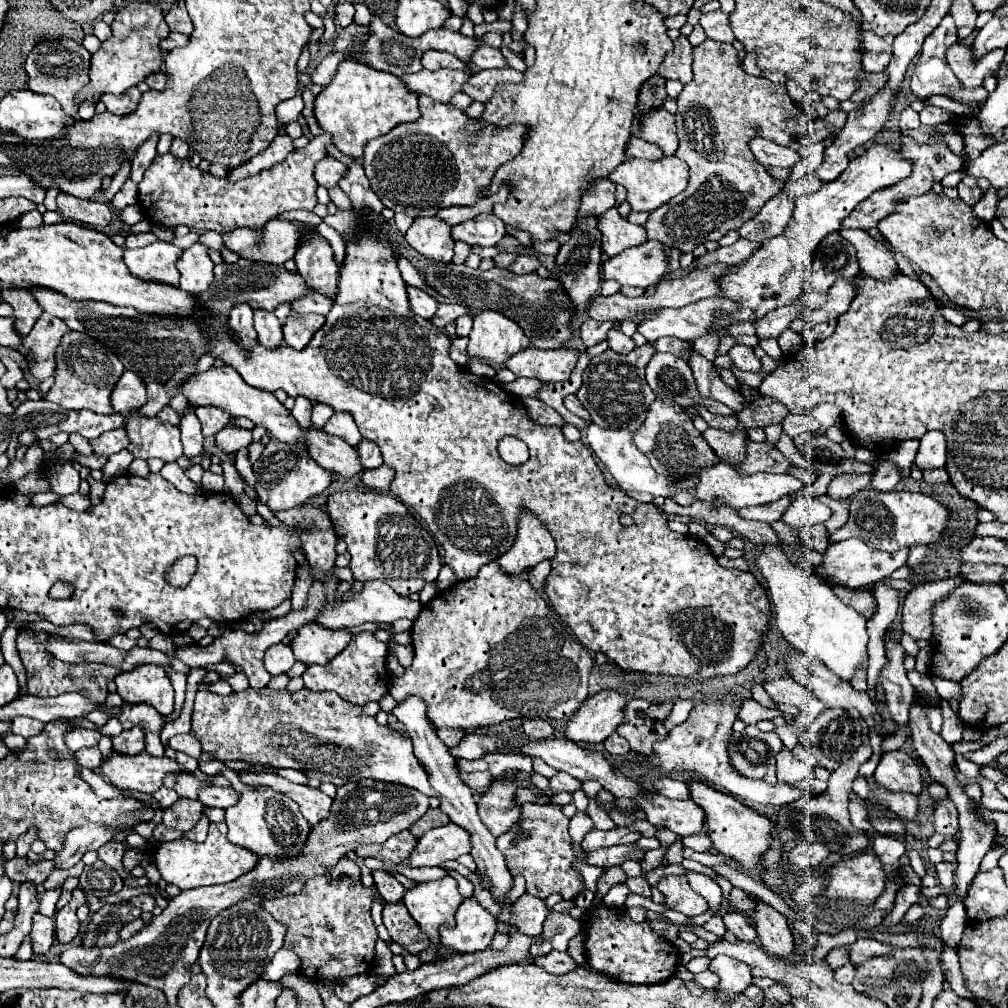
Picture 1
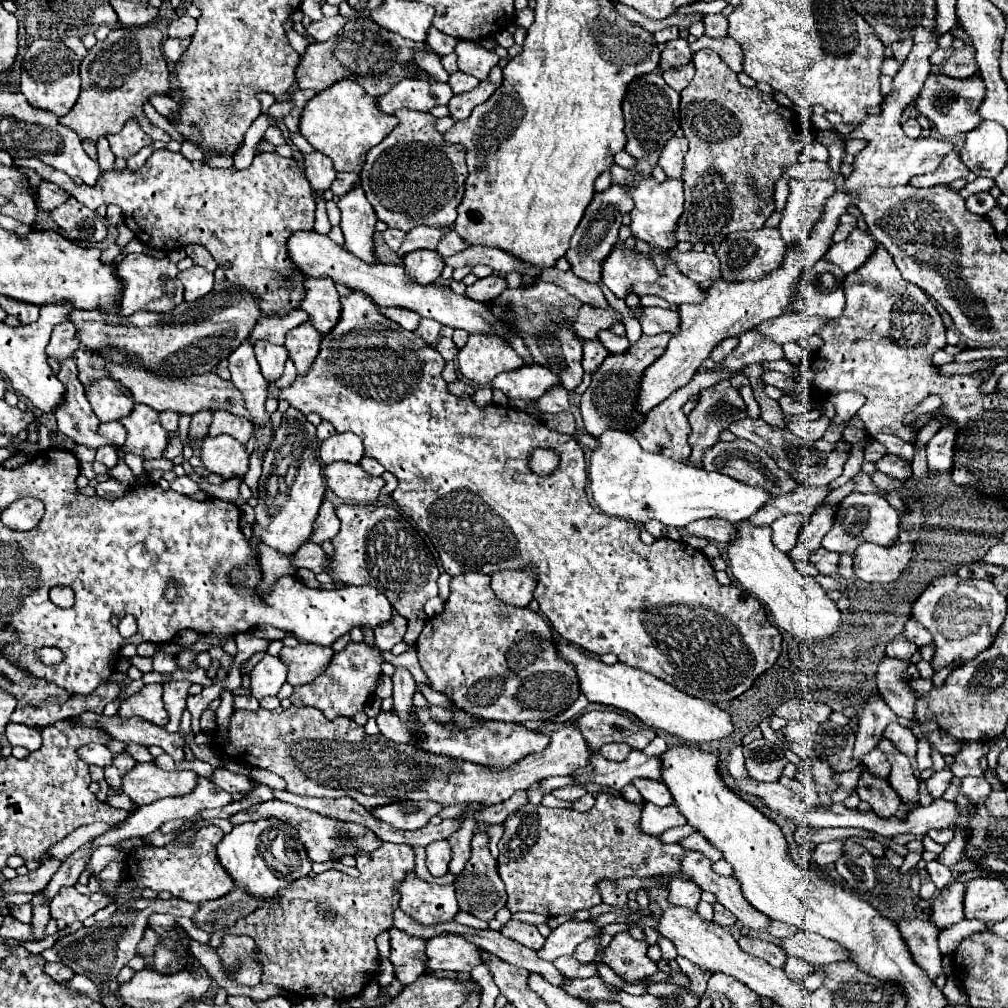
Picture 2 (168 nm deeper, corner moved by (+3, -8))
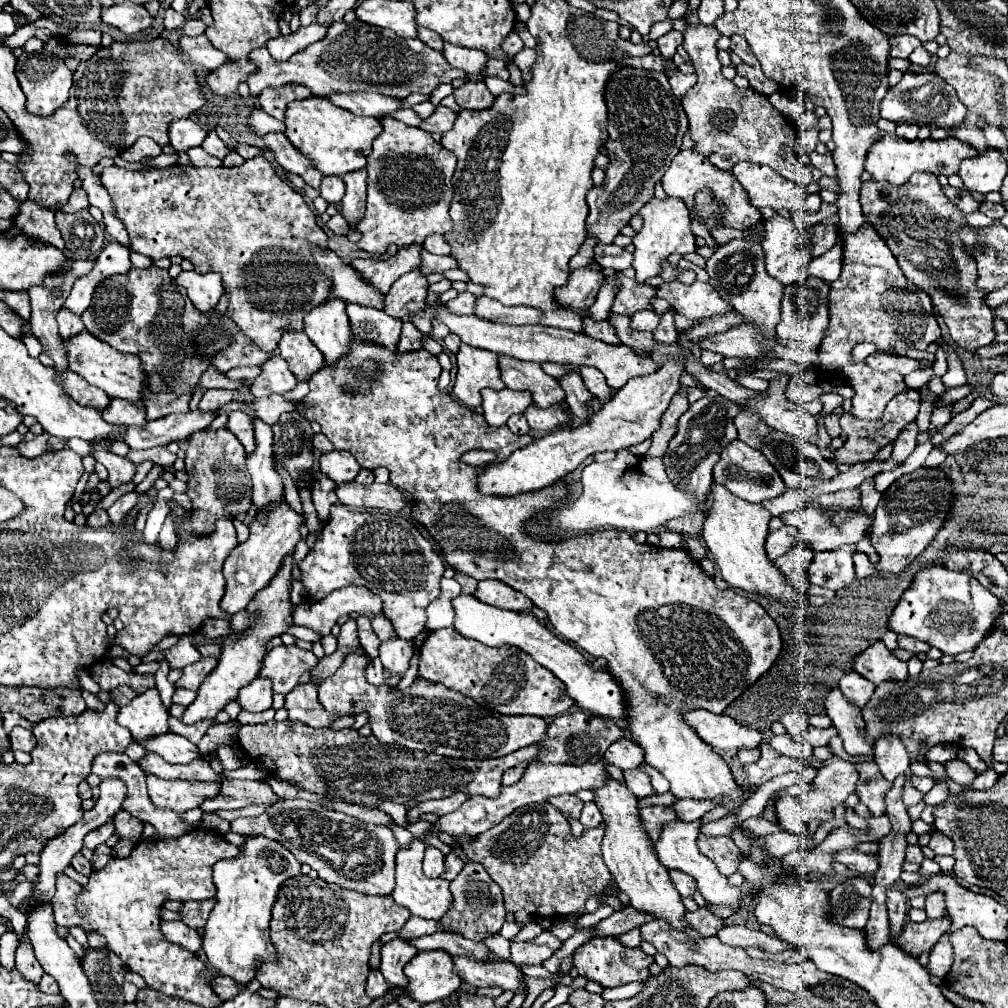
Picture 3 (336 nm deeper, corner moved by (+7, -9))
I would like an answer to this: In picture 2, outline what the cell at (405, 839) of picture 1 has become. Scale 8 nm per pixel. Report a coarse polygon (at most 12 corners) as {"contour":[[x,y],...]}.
{"contour":[[410,845],[284,889],[210,936],[256,943],[262,983],[360,995],[392,929]]}

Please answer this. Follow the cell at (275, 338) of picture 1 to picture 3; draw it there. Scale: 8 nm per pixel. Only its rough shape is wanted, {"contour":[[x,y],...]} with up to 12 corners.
{"contour":[[276,354],[262,364],[252,394],[262,398],[296,386],[286,360]]}

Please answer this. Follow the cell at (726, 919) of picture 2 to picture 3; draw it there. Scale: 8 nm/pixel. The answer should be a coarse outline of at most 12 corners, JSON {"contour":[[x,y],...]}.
{"contour":[[708,906],[688,912],[686,920],[702,936],[714,936],[724,920]]}

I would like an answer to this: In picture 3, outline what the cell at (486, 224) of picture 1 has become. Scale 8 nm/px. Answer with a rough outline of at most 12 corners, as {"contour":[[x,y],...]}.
{"contour":[[428,236],[424,248],[432,254],[450,254],[444,236]]}

